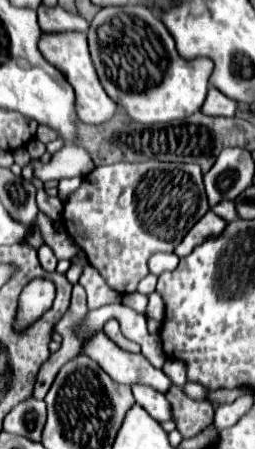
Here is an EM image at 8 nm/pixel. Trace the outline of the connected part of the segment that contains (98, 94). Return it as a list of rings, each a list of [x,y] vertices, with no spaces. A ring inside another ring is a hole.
[[[73,31],[73,33],[49,33],[49,35],[41,35],[39,43],[37,43],[39,51],[43,53],[43,57],[57,67],[65,79],[71,83],[71,87],[75,89],[75,107],[77,107],[77,117],[83,123],[105,123],[107,119],[111,119],[111,115],[115,115],[117,105],[109,99],[109,95],[105,95],[97,73],[93,71],[93,63],[89,57],[89,49],[87,49],[87,35],[81,31]]]

